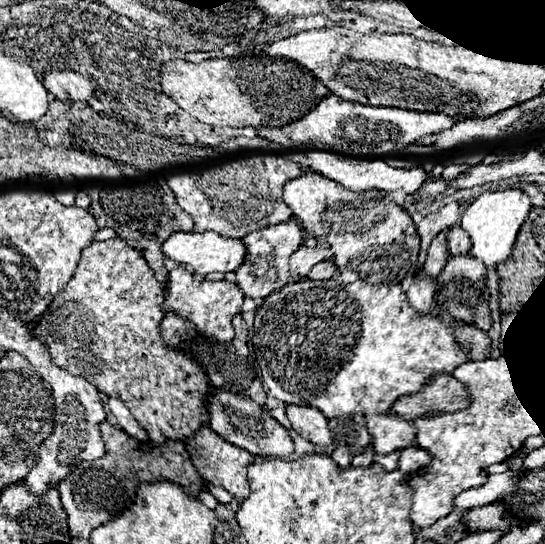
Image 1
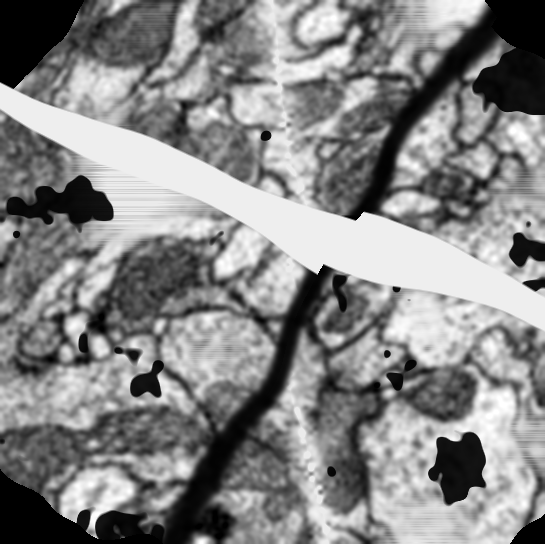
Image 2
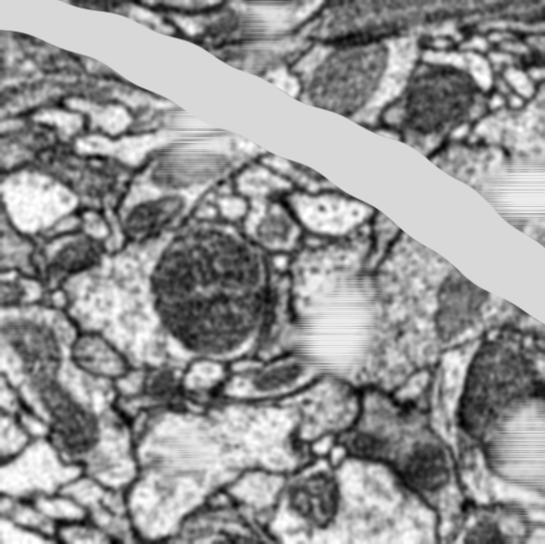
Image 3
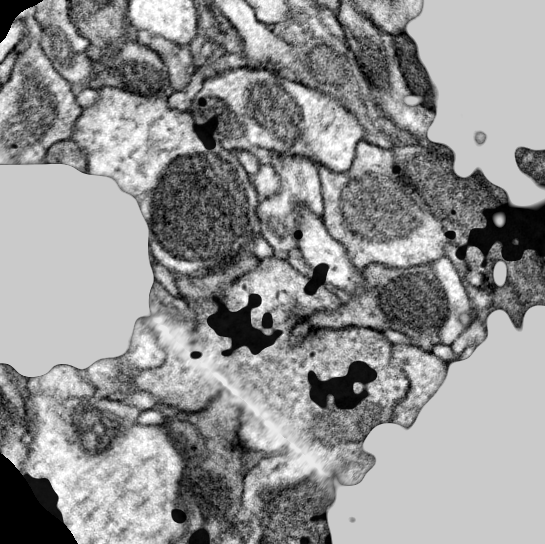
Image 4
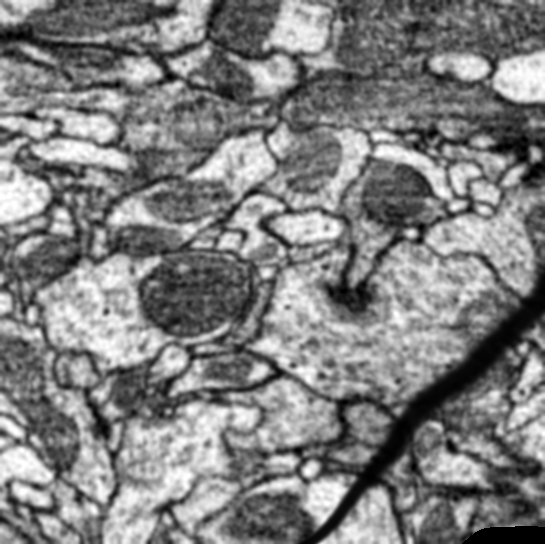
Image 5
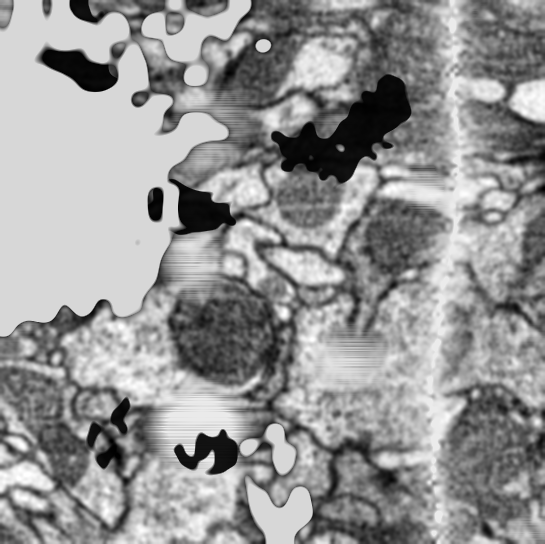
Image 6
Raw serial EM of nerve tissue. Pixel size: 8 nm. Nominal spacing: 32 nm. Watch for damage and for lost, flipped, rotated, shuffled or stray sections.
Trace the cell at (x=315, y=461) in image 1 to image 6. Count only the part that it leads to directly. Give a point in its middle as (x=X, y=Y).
(x=171, y=499)

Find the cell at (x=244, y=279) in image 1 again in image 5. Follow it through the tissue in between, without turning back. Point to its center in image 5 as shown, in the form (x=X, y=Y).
(x=250, y=215)

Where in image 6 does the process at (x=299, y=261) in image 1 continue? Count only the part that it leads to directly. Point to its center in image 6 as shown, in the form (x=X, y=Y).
(x=232, y=267)

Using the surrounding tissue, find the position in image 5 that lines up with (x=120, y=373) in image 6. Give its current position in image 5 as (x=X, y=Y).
(x=91, y=335)

